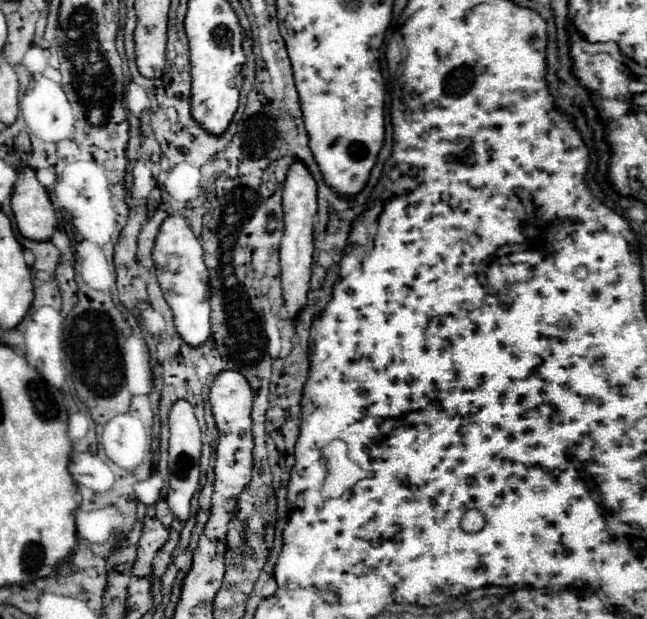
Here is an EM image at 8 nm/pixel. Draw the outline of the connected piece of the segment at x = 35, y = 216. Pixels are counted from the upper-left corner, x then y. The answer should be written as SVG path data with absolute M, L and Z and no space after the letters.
M23 166L17 172L11 208L15 212L17 228L25 238L49 240L53 236L57 218L49 200L49 192L39 184L35 170L29 166Z

